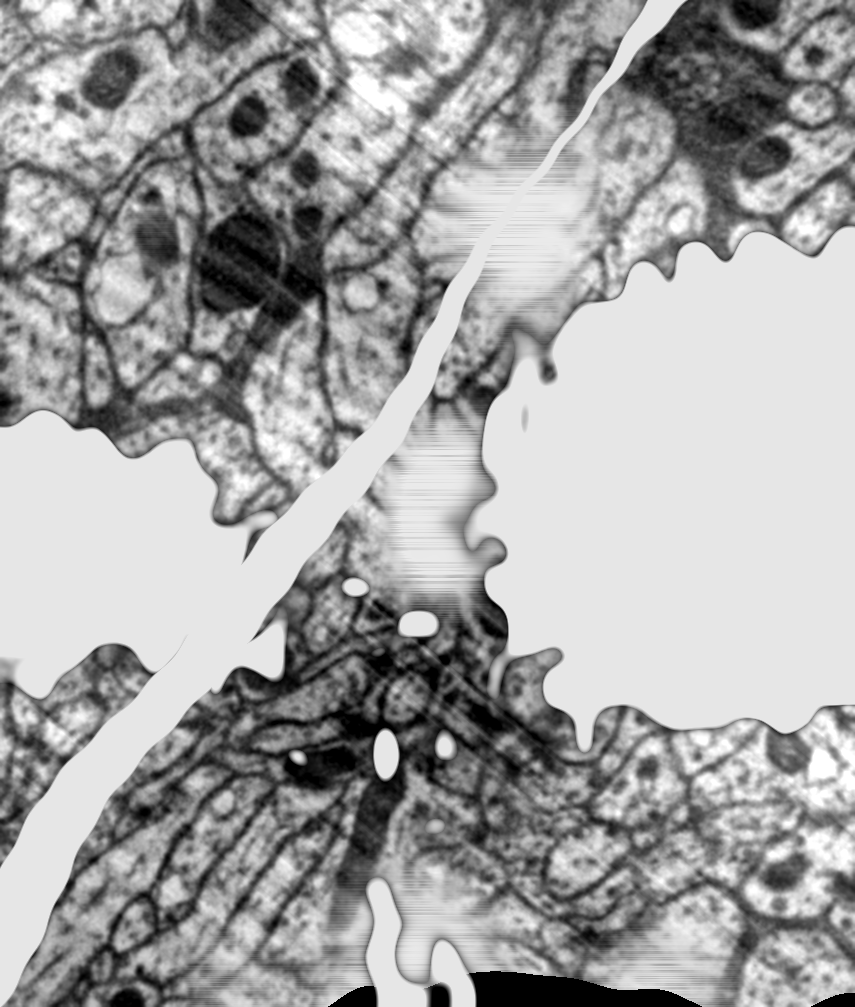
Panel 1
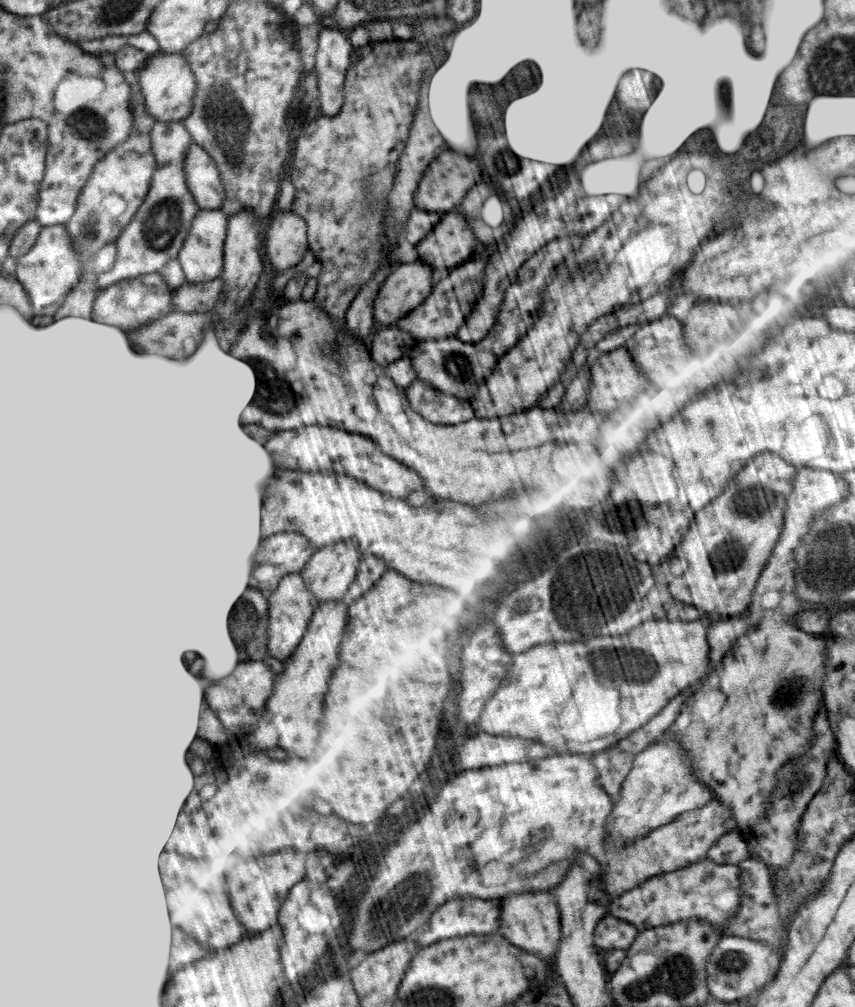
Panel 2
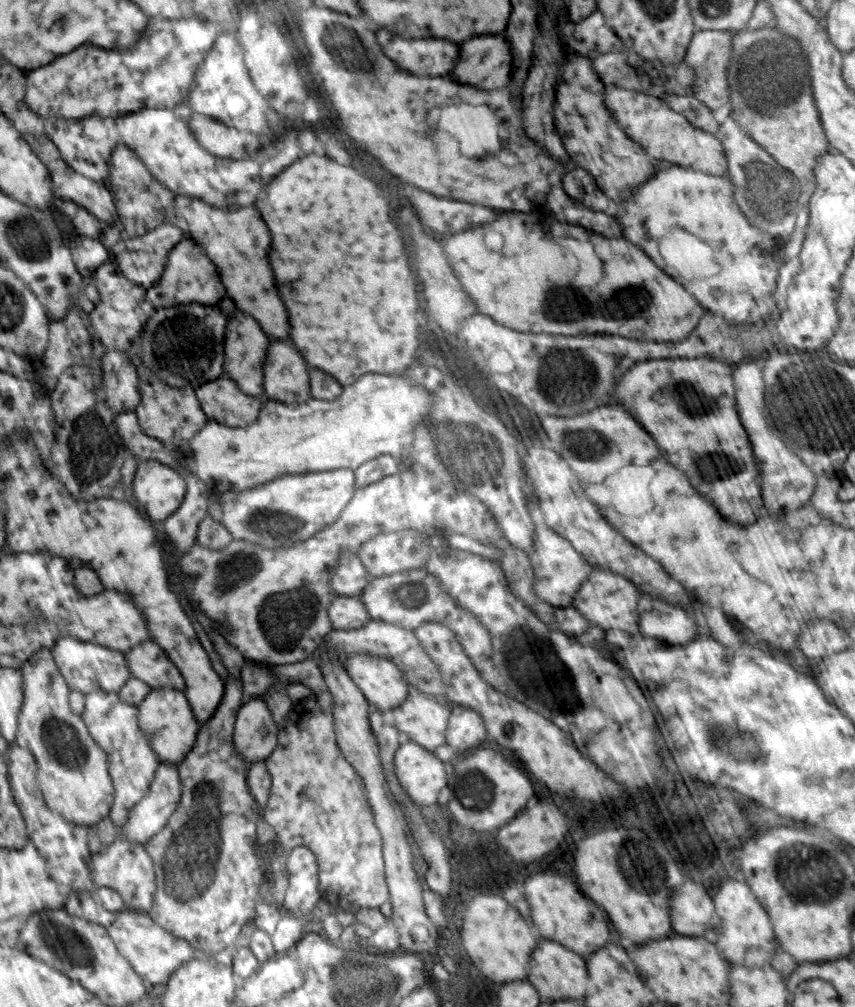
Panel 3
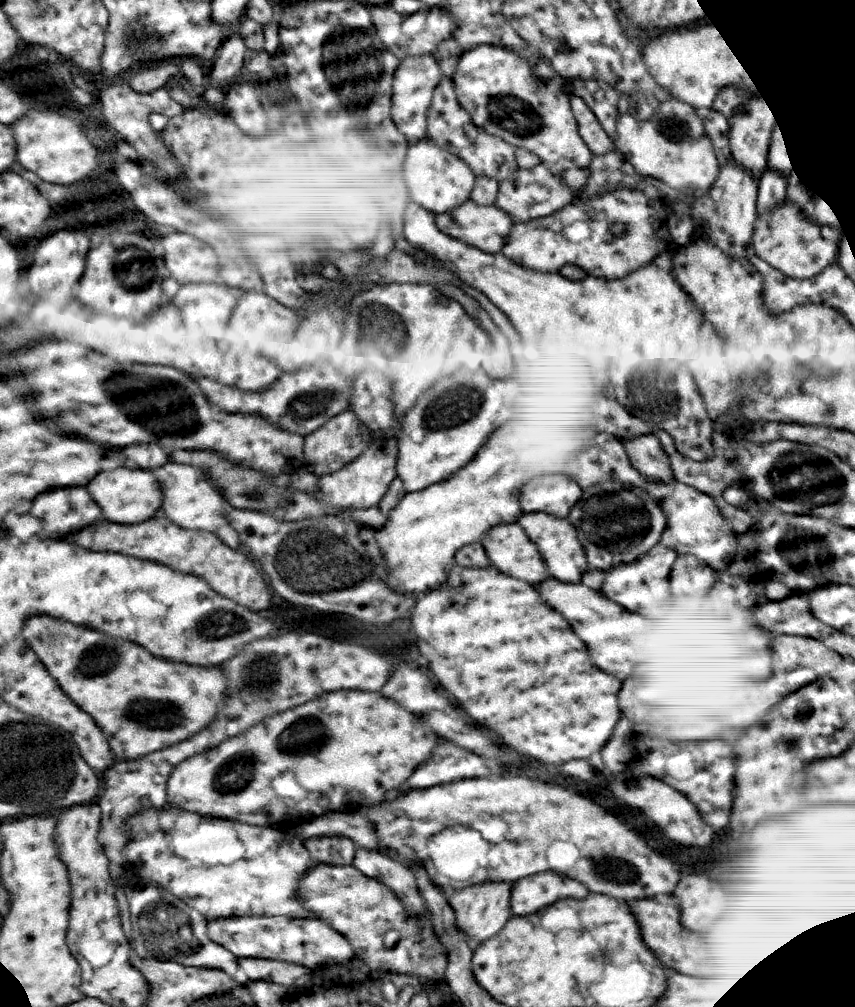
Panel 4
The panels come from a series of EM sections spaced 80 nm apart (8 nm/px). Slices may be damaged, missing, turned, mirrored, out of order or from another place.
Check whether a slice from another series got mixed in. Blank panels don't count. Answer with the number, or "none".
none

